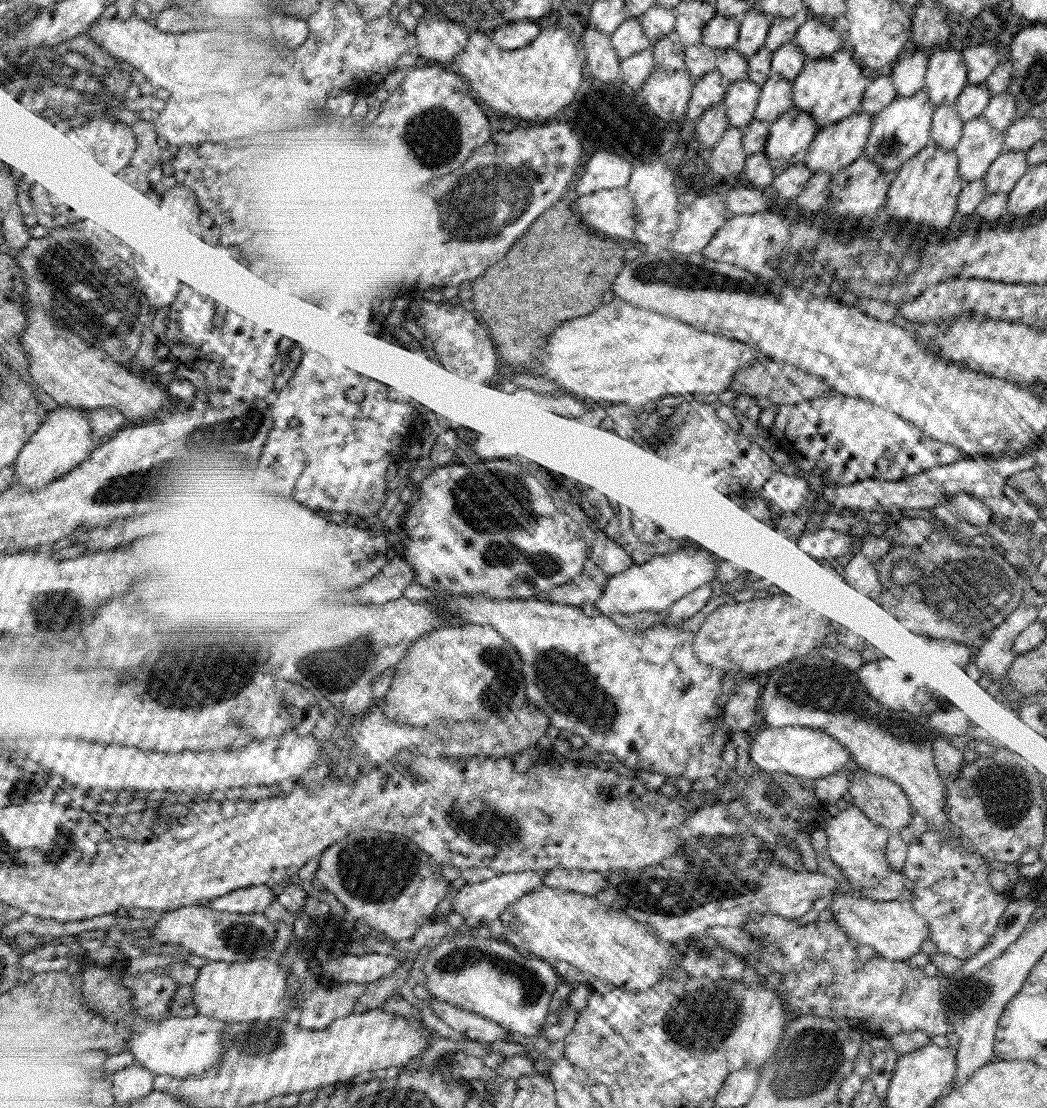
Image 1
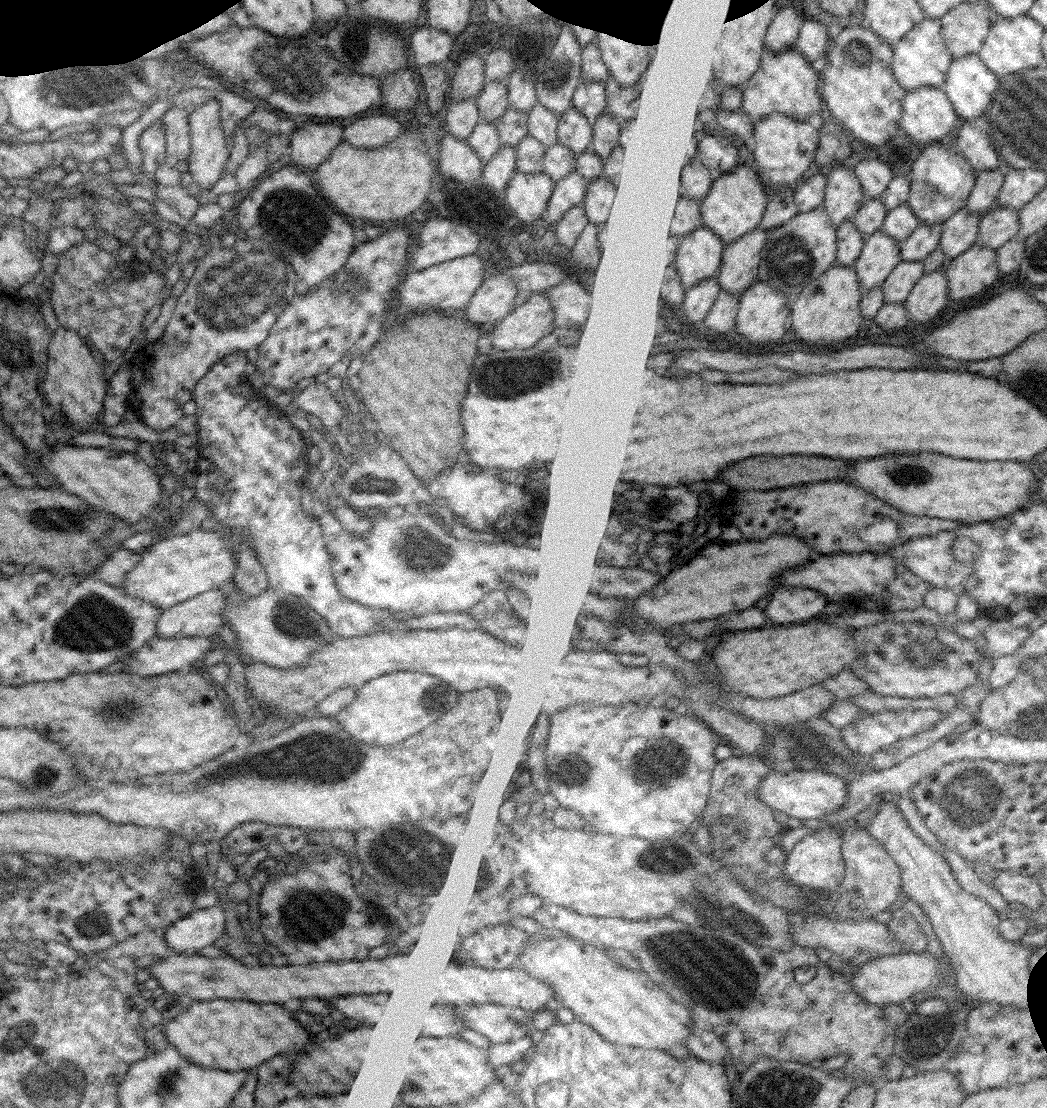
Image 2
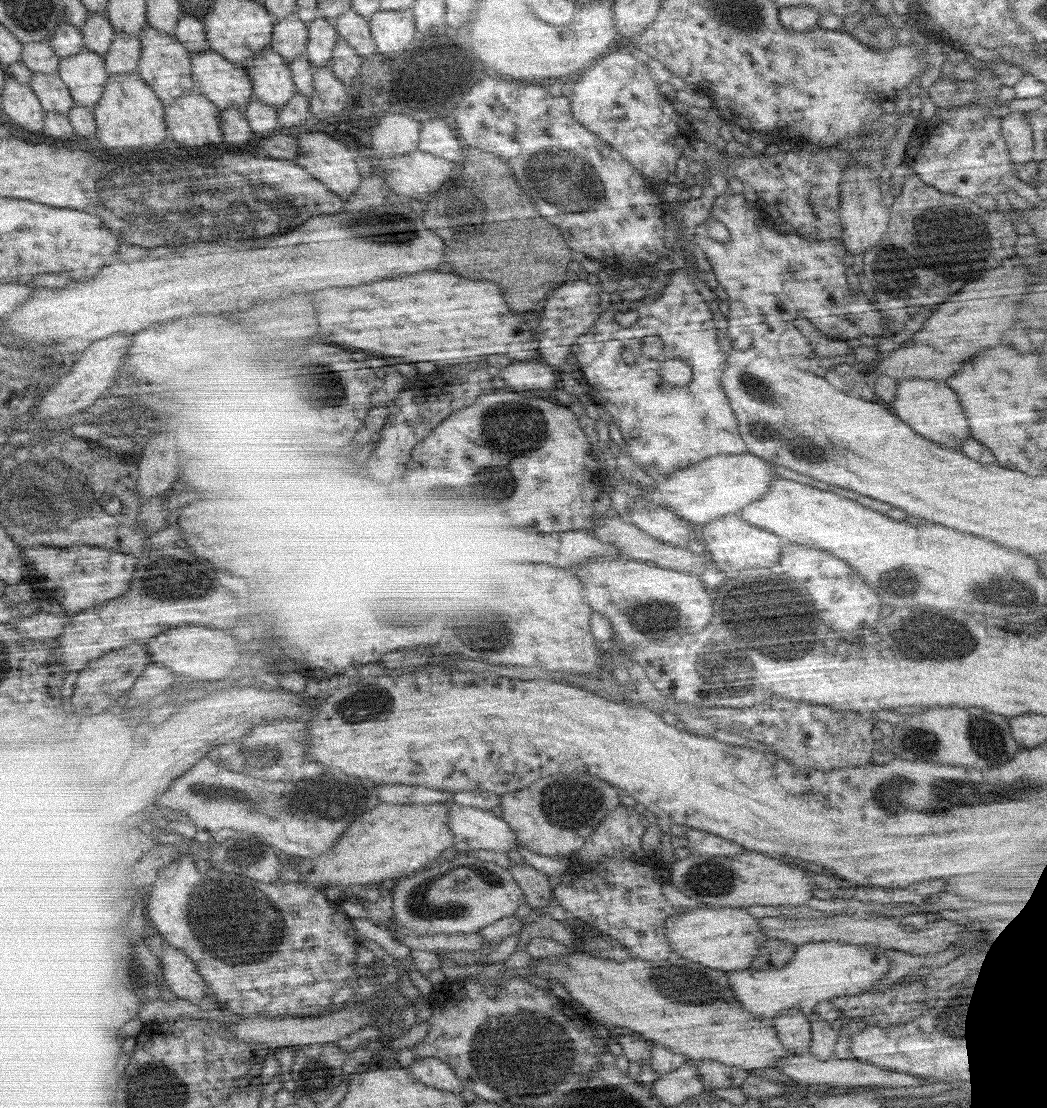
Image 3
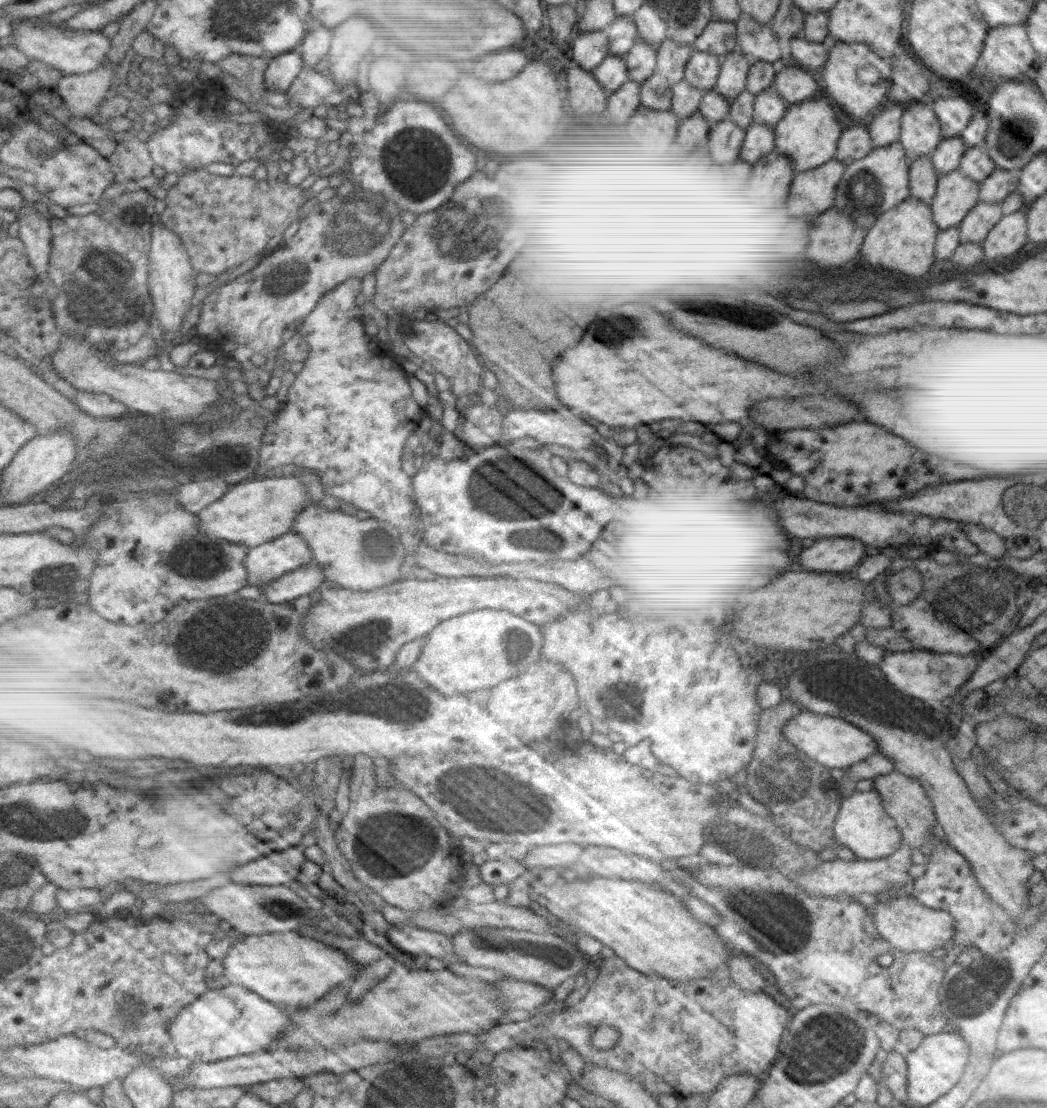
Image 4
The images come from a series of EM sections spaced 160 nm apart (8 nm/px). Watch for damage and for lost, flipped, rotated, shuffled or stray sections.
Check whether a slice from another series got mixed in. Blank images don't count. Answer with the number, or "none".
none

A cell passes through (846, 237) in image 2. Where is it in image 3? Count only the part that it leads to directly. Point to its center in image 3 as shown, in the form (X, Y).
(124, 54)

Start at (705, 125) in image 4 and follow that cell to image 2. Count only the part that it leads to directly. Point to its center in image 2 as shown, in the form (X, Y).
(567, 192)

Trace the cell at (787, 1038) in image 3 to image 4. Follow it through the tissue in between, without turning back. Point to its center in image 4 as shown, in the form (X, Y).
(150, 1095)

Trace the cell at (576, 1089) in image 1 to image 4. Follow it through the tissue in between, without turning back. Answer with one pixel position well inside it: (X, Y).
(626, 1094)

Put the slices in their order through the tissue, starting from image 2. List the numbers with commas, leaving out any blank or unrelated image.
2, 4, 1, 3

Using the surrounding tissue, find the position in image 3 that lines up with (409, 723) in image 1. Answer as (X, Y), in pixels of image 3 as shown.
(559, 657)

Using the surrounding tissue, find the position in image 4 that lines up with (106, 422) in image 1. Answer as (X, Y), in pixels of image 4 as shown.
(113, 410)

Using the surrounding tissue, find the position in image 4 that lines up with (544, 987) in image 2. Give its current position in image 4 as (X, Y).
(600, 926)

